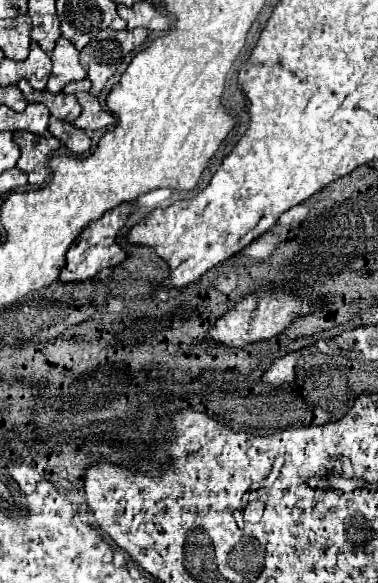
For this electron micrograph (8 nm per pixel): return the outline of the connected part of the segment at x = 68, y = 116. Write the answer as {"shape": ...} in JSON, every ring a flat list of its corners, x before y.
{"shape":[[20,80,20,82,18,82,18,88,20,88,20,92,24,94,24,98,26,98,28,102,44,104,44,106,50,110,50,114,52,114,54,118,58,118,58,120,64,120,64,122,70,122,70,124,72,124,72,122,80,116,80,112,82,112,80,104,78,104,72,96,68,96,68,94,64,94,64,92,60,92,60,94,52,94,52,92,48,92,48,90,36,92,36,90,32,90,32,86,28,84,28,80]]}

